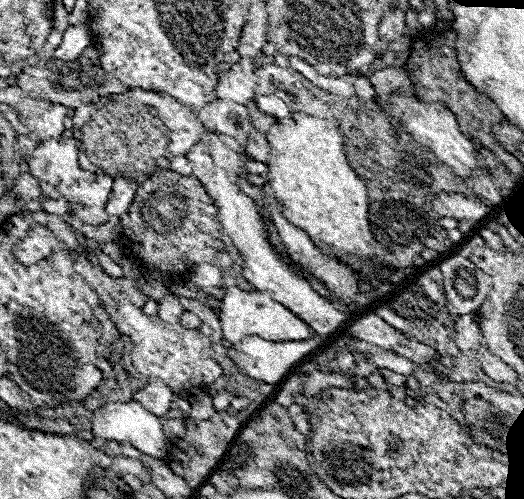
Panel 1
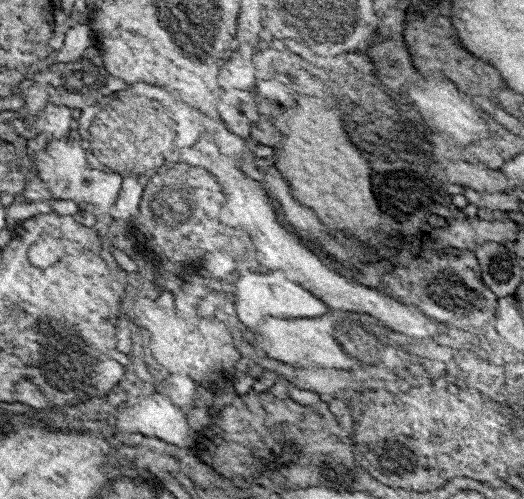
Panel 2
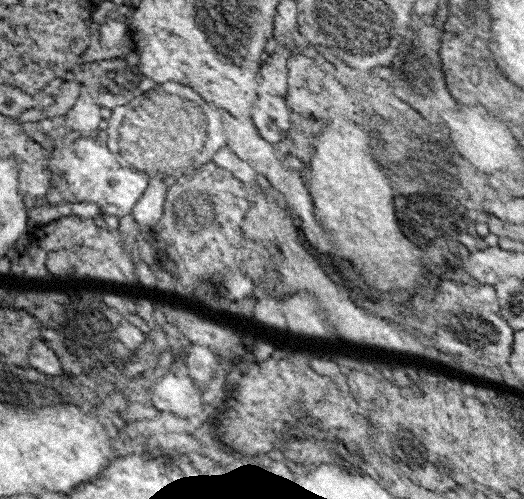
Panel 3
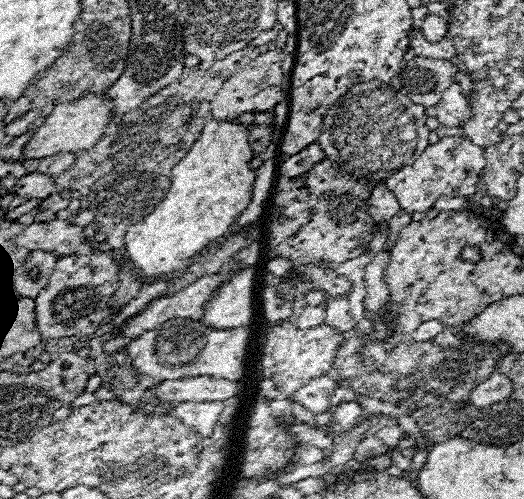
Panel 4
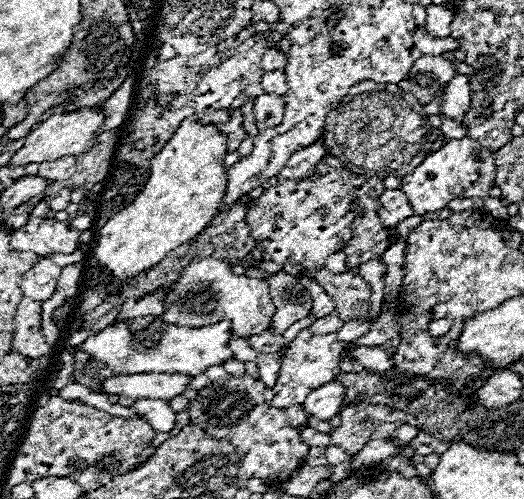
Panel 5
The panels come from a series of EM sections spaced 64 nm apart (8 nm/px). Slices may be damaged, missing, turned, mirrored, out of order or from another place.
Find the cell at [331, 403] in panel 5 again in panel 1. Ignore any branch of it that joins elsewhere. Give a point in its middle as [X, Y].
[157, 397]

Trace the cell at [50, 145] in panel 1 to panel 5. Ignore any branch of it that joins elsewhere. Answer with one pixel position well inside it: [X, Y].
[462, 169]

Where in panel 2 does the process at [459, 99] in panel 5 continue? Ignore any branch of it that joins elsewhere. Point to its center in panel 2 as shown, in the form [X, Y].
[55, 123]

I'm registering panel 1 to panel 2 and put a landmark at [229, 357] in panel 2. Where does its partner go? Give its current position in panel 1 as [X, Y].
[210, 372]

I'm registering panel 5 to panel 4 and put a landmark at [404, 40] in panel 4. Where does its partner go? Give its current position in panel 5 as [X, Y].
[409, 39]

